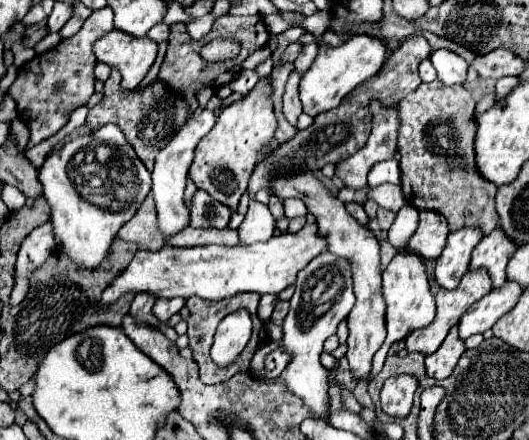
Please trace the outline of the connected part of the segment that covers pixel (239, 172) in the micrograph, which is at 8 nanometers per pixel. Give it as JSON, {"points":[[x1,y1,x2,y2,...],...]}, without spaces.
{"points":[[262,78,248,96,222,110,216,126,200,140,196,148,196,158,190,166,188,178,196,184,198,190,206,190,214,200,226,204,230,210,238,208,238,200,246,192,250,174,260,160,260,154,274,140,276,116,270,92,270,80]]}

